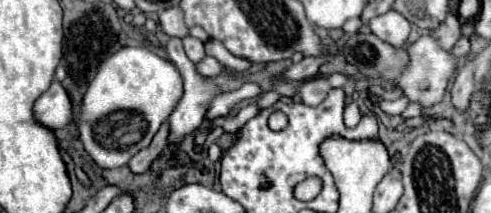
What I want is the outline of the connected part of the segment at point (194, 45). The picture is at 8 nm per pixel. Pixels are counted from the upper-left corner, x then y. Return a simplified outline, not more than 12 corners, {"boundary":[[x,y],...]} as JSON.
{"boundary":[[186,36],[186,56],[198,64],[206,52],[198,38]]}

